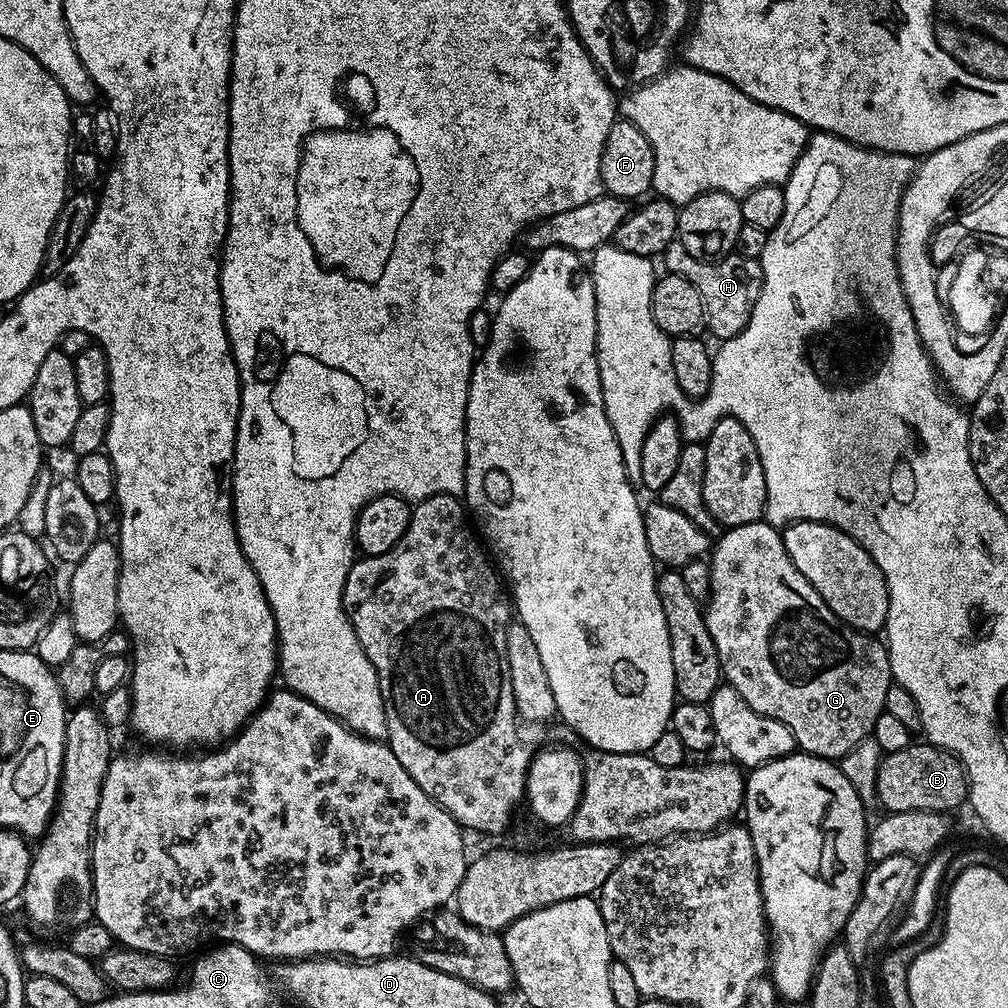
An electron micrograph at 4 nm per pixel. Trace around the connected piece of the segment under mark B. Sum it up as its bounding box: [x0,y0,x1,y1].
[876,742,968,814]

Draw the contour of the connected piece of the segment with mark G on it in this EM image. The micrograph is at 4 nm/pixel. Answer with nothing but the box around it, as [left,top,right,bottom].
[704,522,894,761]

